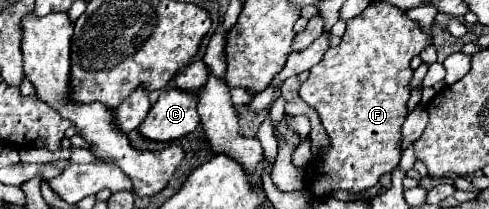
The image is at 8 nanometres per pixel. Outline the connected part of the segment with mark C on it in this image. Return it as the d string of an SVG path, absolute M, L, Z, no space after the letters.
M170 87L152 105L148 117L140 125L140 133L152 141L174 141L178 137L184 137L200 125L200 115L198 115L196 107L198 107L198 93L178 91L178 87Z

